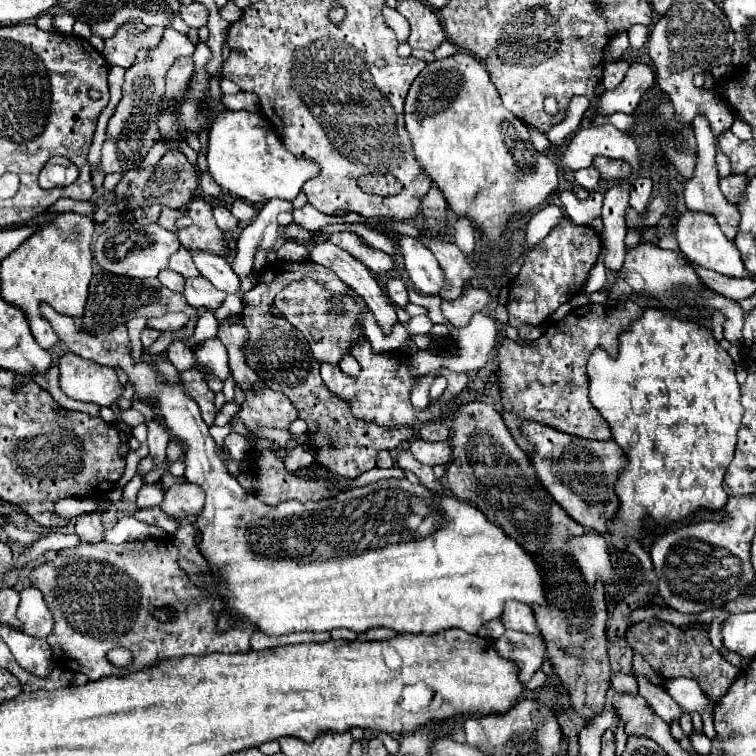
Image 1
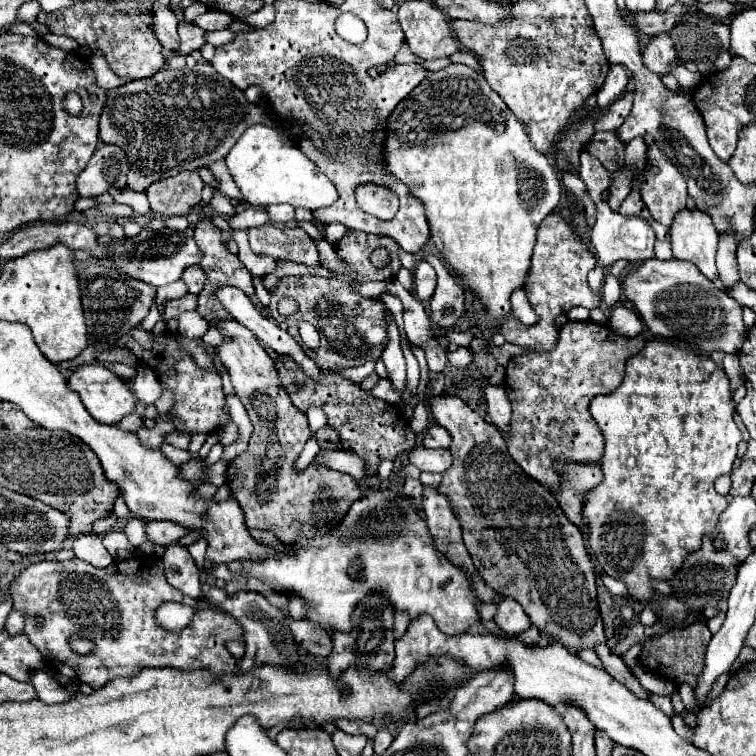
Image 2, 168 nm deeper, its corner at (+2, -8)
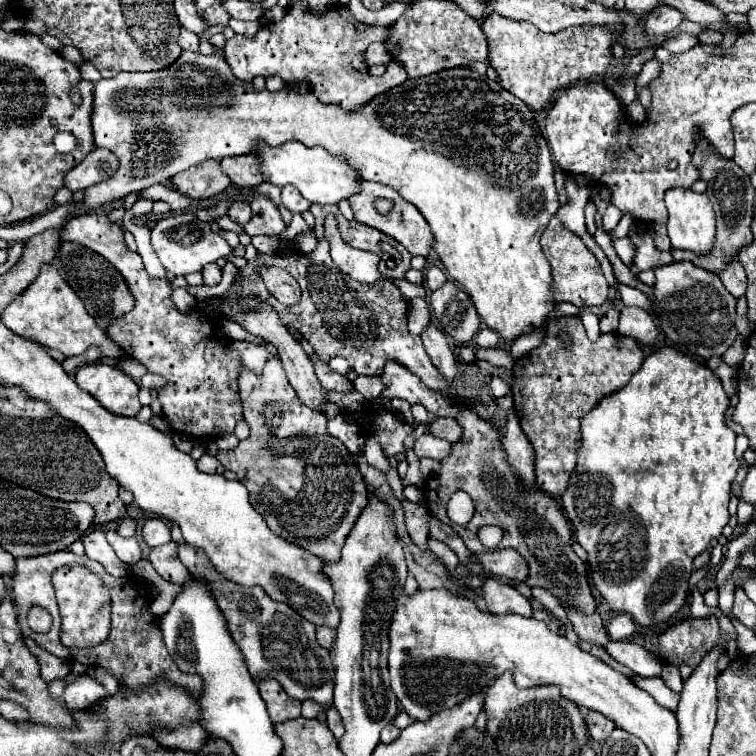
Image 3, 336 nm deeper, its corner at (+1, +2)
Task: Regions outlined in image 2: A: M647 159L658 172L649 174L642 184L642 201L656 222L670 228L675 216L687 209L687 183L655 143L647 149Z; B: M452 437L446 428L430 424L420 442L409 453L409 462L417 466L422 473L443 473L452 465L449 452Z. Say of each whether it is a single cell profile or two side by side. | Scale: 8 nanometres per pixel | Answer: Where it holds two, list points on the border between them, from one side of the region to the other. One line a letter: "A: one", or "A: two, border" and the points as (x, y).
A: one
B: two, border (418, 443), (428, 448), (448, 449)

